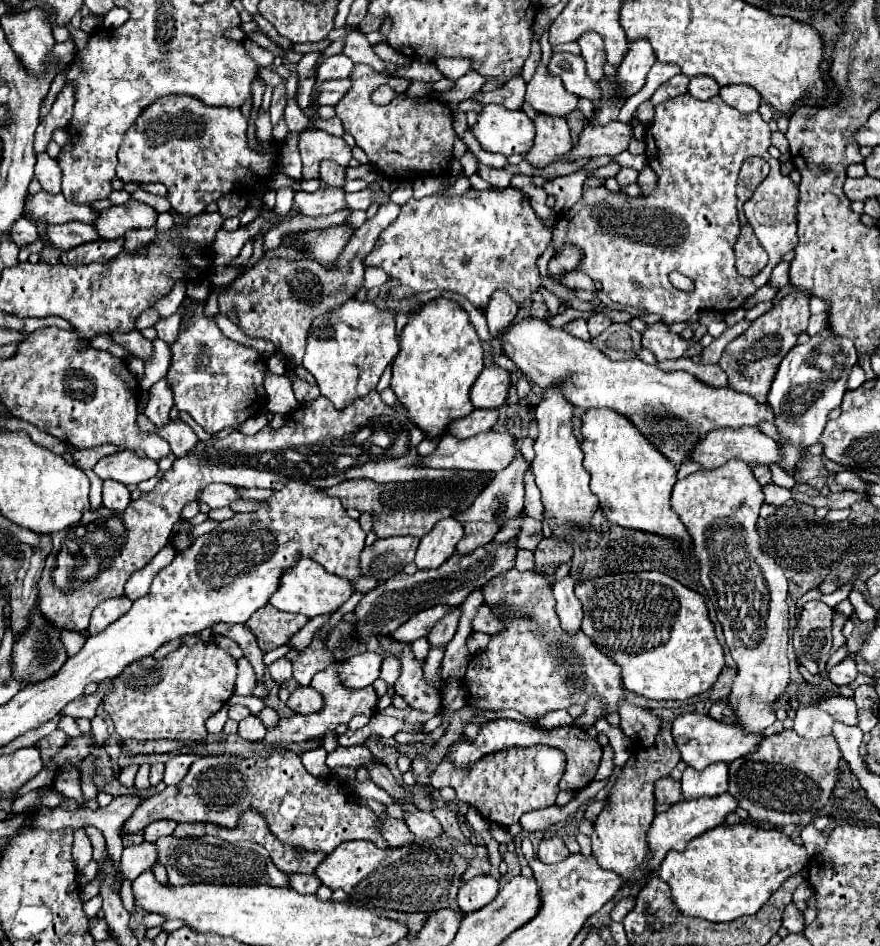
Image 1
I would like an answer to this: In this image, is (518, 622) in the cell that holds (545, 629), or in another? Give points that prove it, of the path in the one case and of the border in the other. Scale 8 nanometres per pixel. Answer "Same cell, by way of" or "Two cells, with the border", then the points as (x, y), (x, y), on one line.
Same cell, by way of (532, 626)

